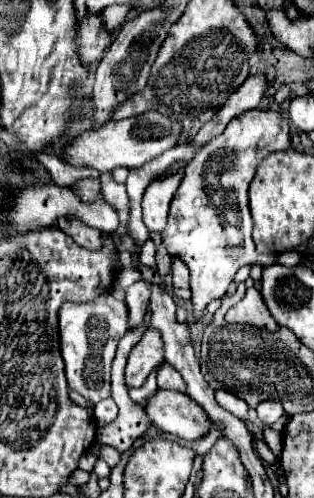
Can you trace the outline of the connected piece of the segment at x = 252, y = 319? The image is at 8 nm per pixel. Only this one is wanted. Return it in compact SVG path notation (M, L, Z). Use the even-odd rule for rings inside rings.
M255 287L247 289L245 297L227 311L225 319L229 323L243 323L243 325L267 329L271 333L275 333L279 329L269 313L269 309L265 309L265 303L261 301L261 293Z

